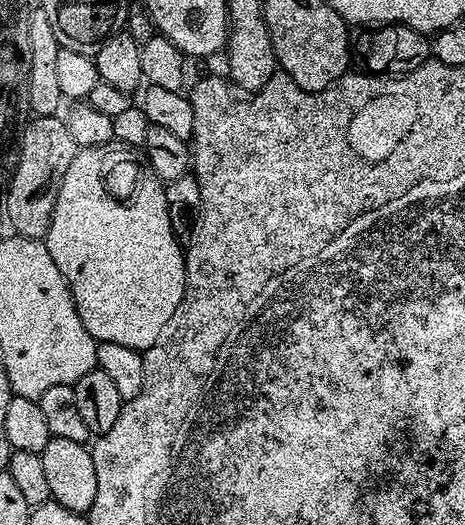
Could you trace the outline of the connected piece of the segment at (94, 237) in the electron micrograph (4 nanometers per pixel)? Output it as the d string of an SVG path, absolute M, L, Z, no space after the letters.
M123 144L85 146L77 149L74 160L70 160L70 168L66 170L66 176L62 180L62 188L58 188L58 200L54 204L48 234L42 241L44 247L50 252L54 264L58 264L58 272L62 272L62 276L70 288L72 299L78 308L78 316L82 320L82 324L85 325L86 332L90 332L90 336L96 339L97 343L126 344L126 348L134 348L143 352L165 337L170 323L177 317L180 301L184 298L186 254L170 228L170 212L166 204L164 187L165 183L161 182L160 177L152 171L152 167L142 157L141 151L130 146Z

